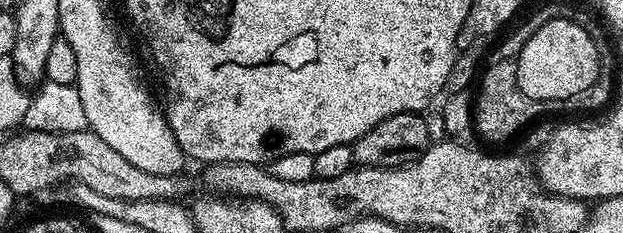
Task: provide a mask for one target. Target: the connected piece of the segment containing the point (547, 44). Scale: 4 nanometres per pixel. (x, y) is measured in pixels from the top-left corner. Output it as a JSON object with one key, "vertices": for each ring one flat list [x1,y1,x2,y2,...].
{"vertices":[[552,18,542,23,525,40,520,55,515,55,514,61,518,68,518,88,522,88,530,100,545,104,564,102,567,98,579,99,586,88,596,83,602,69,595,40,568,18]]}

